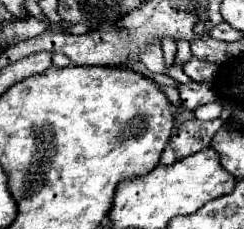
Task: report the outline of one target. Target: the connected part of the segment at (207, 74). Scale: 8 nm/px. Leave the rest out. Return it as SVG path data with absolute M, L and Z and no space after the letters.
M191 58L187 62L187 66L183 66L183 72L195 80L195 82L209 82L215 78L219 66L217 64L211 64L211 62L203 62L203 60L197 60L197 58Z

